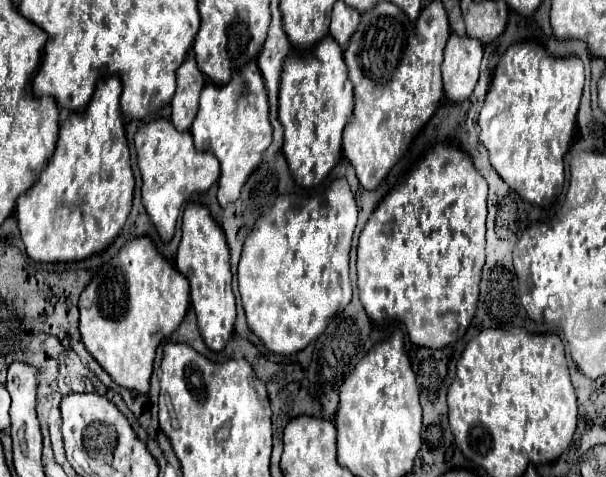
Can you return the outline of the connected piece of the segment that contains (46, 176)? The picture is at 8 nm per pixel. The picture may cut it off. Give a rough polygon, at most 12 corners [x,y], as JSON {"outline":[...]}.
{"outline":[[118,75],[20,195],[34,261],[106,249],[132,207]]}

